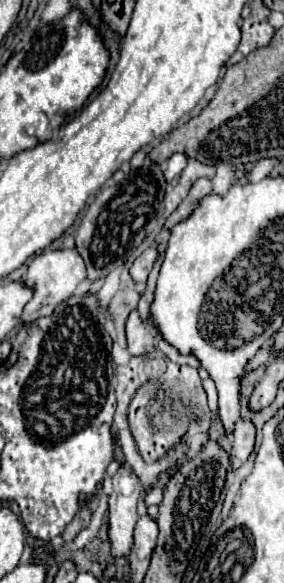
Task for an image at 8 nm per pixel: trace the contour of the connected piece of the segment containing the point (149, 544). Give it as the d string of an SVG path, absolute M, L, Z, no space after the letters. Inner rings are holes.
M140 516L134 530L134 550L138 559L150 559L158 536L158 522L154 518Z

